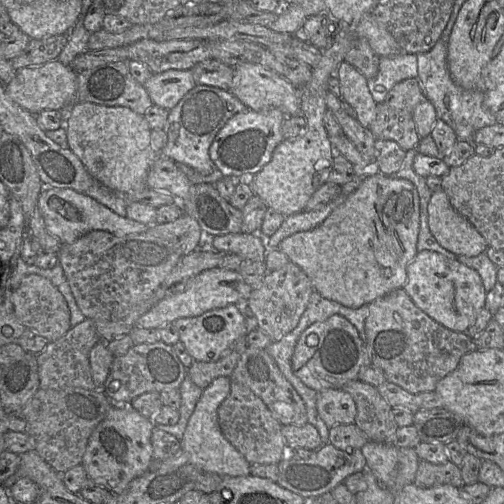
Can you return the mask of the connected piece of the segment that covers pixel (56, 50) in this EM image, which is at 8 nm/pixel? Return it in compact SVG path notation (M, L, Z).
M55 35L42 39L30 39L26 49L11 63L16 71L38 66L58 59L67 43L67 35Z

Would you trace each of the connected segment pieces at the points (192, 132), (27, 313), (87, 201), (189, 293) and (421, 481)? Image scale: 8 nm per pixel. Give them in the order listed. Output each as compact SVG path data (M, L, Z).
M196 85L175 107L169 110L167 123L164 127L168 140L167 144L159 151L160 156L172 159L176 166L182 166L182 163L189 165L203 175L213 173L216 166L209 156L209 148L213 140L233 115L246 110L248 108L230 90L223 90L215 86Z
M37 274L26 275L11 295L14 313L18 320L27 328L49 342L58 340L72 327L70 311L65 298L52 282Z
M44 186L39 196L38 208L47 230L62 244L71 244L83 235L95 230L107 231L116 236L125 236L145 233L150 229L148 225L118 215L85 193L69 188Z
M215 267L193 277L182 292L164 297L148 312L140 316L134 327L159 329L167 323L173 323L179 318L199 316L213 309L236 304L240 300L248 300L252 290L245 283L239 272Z
M420 460L413 483L420 488L431 488L442 485L462 488L465 485L460 467L450 461L444 464L434 464Z

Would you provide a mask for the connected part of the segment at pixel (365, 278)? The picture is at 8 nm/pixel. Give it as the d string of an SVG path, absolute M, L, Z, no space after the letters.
M380 172L368 175L343 203L317 227L283 239L279 249L299 266L321 296L350 308L368 305L389 292L403 288L407 265L417 255L420 227L420 198L414 184Z

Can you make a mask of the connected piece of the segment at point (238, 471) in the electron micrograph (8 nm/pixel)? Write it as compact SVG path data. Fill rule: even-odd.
M219 377L207 386L190 416L184 436L182 449L188 453L190 463L204 472L216 473L222 477L249 476L251 464L224 437L218 421L218 408L231 390L230 377Z

